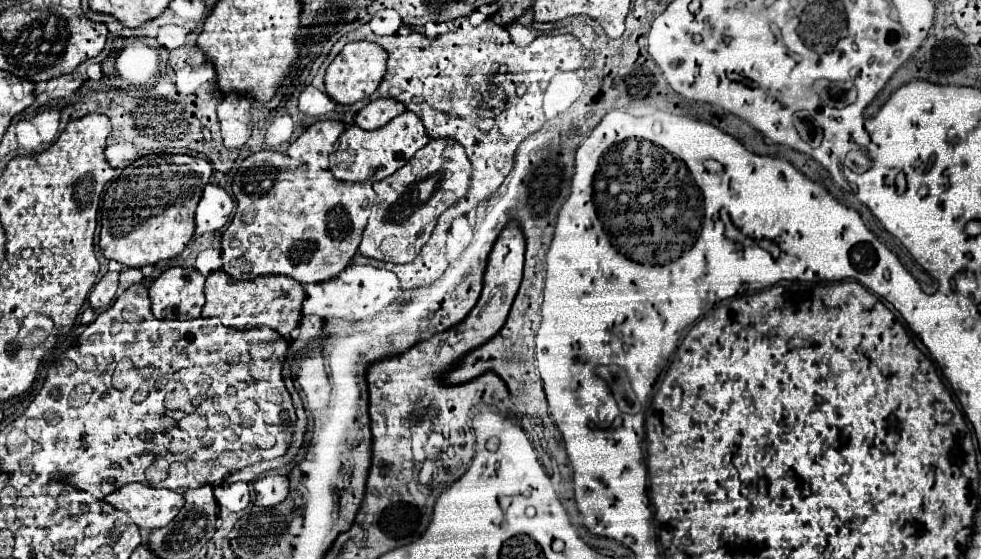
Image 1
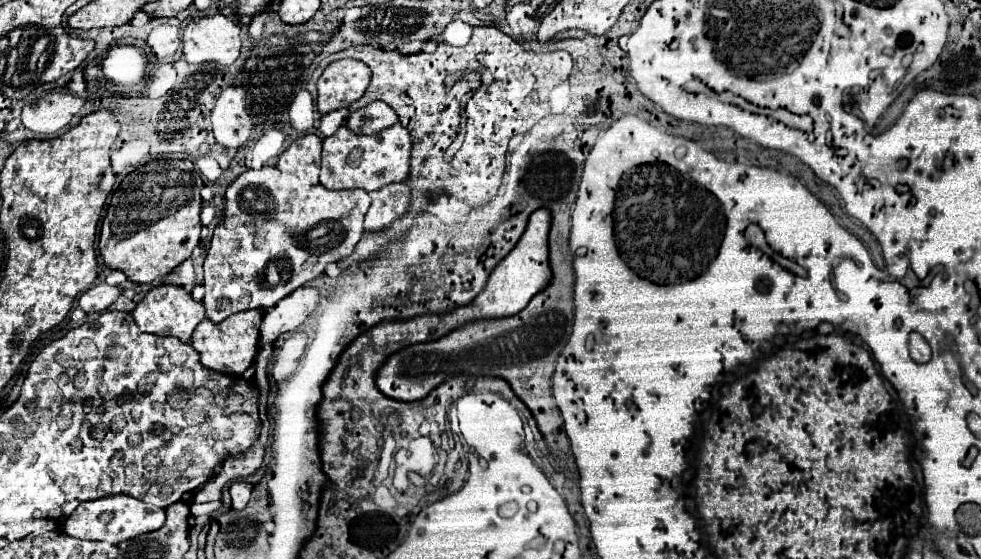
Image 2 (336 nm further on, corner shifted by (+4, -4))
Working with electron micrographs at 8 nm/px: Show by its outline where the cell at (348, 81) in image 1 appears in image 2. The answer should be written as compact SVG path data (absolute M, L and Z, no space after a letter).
M339 59L331 63L317 81L319 113L349 107L365 93L369 79L371 69L357 59Z

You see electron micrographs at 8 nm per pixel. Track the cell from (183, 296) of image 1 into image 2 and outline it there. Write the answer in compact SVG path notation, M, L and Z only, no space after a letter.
M159 285L153 287L143 301L137 303L135 311L133 311L133 319L137 323L137 327L145 333L153 333L153 335L173 335L179 337L181 341L189 341L193 329L205 319L205 307L201 301L195 301L191 297L191 293L187 293L183 287L177 285Z

